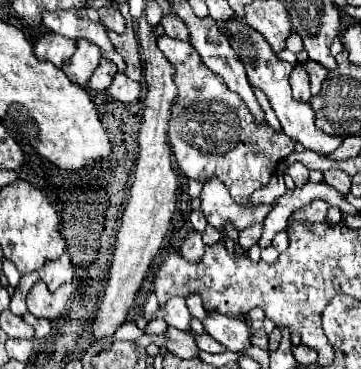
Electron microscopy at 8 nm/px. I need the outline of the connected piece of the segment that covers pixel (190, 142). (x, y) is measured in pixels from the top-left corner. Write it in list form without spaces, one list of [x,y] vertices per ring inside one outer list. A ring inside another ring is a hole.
[[[161,36],[159,48],[175,66],[175,84],[179,92],[169,122],[169,142],[181,172],[199,182],[217,176],[233,200],[247,206],[249,196],[269,182],[277,162],[295,152],[295,140],[285,132],[277,132],[267,122],[255,124],[241,96],[231,92],[223,80],[199,60],[187,40]]]

